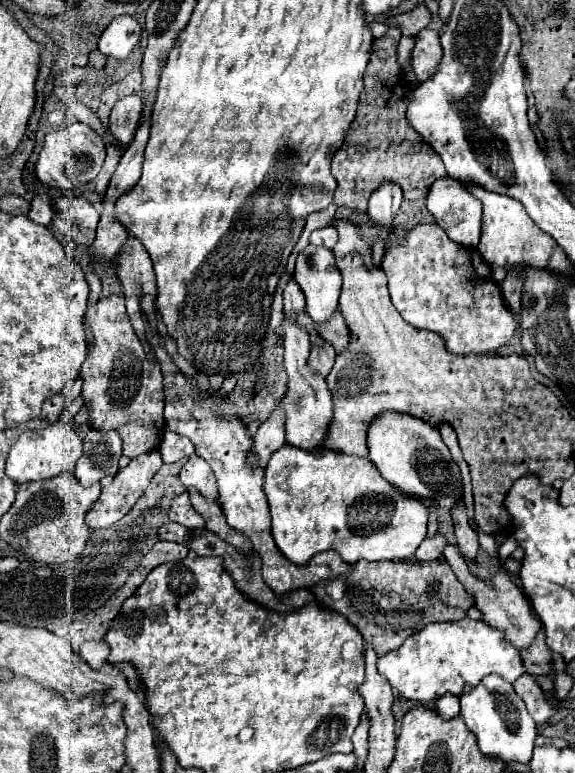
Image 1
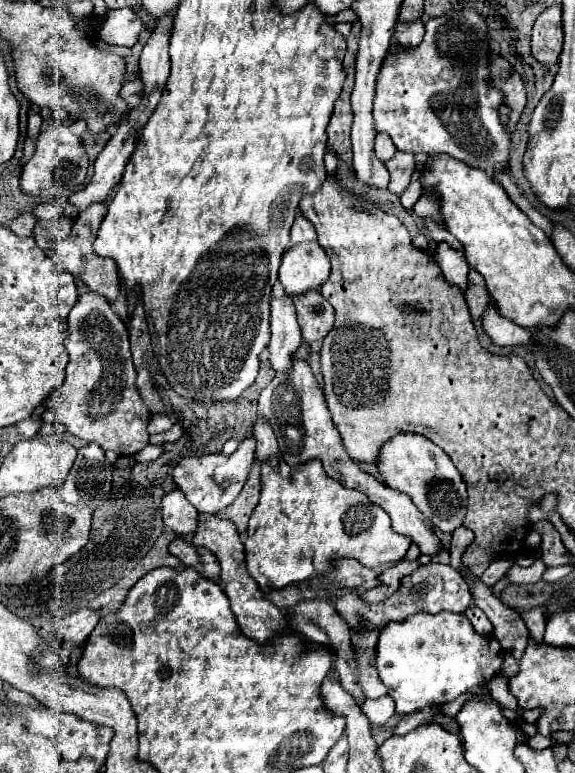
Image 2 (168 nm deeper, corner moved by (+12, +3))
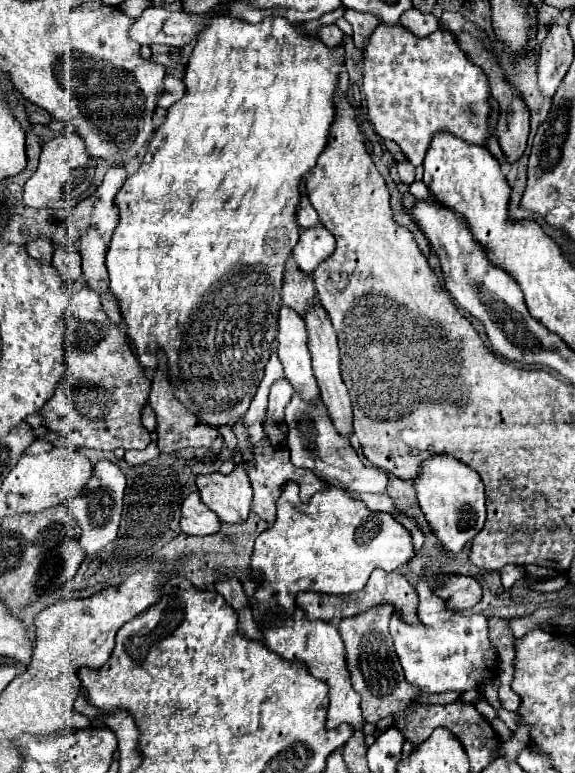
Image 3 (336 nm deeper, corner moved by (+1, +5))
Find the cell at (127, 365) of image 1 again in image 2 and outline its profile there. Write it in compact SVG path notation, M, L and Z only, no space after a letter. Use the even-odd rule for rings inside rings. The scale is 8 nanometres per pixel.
M95 292L79 296L67 320L67 378L43 406L51 406L57 422L75 438L95 442L103 450L115 450L119 456L133 456L149 444L147 424L151 412L143 404L135 386L135 368L129 350L129 332L107 300Z

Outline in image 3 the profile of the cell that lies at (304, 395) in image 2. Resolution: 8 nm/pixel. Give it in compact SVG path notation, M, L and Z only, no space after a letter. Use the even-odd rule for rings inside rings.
M294 394L286 406L286 424L288 424L288 448L292 452L294 466L308 468L314 474L318 474L318 478L322 478L324 482L330 482L332 486L344 490L386 494L388 486L386 472L376 470L374 466L364 466L352 444L346 438L342 438L338 430L334 430L334 424L330 422L330 416L326 414L324 406L310 406L308 402L302 402L298 394Z

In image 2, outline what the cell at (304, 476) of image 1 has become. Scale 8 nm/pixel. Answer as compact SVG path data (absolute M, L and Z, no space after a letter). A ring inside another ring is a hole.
M259 416L253 424L253 436L257 440L257 456L261 460L263 488L259 504L249 520L245 552L247 552L247 570L257 580L263 592L279 590L295 582L325 576L327 572L333 570L335 558L355 558L367 568L381 568L387 564L395 564L405 556L407 548L411 546L411 540L407 540L407 536L393 532L391 520L383 508L371 504L367 496L363 496L359 490L347 490L337 480L331 480L325 474L319 460L311 460L299 466L287 466L287 462L279 460L279 468L277 470L271 468L267 460L273 454L279 454L279 446L277 440L273 438L271 424Z

